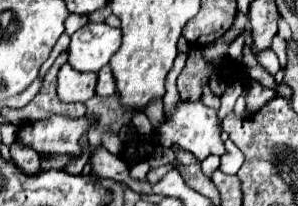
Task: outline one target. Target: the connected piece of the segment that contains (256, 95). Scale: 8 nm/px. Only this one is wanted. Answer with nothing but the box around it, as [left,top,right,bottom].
[247,81,275,113]

